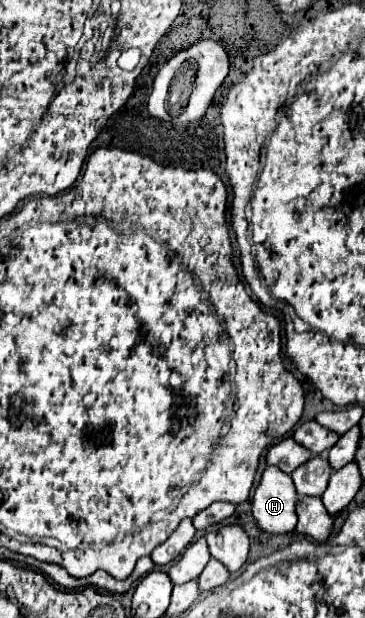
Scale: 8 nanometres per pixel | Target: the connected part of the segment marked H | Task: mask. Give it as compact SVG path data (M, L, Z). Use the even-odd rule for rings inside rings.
M266 467L252 497L252 515L262 531L288 533L296 527L296 489L290 475L276 467Z

